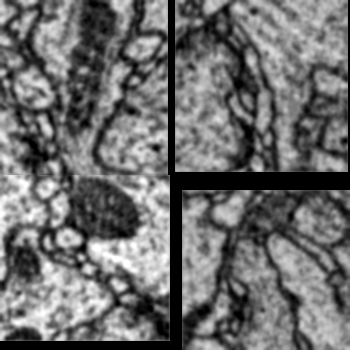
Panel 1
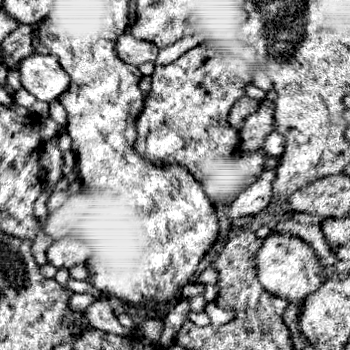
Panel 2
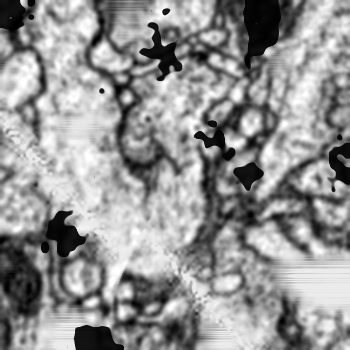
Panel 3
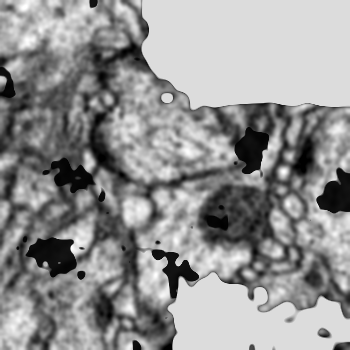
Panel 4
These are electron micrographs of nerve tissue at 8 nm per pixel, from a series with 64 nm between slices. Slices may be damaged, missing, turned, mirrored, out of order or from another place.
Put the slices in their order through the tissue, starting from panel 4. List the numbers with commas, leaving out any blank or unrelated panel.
4, 1, 2, 3

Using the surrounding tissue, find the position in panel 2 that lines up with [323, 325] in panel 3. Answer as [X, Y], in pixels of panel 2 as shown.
[321, 338]

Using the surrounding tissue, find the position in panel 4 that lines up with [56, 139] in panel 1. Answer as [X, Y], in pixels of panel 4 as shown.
[282, 142]

